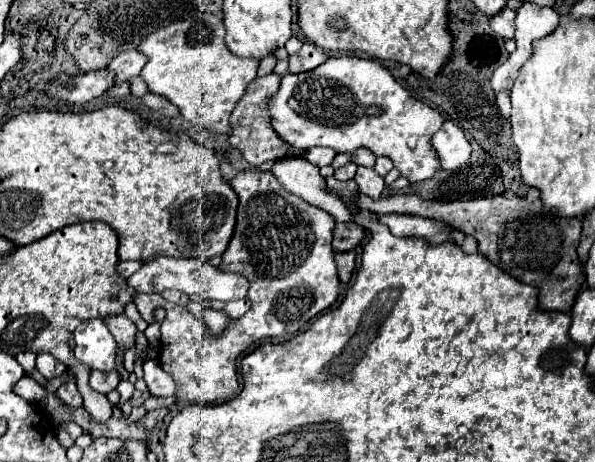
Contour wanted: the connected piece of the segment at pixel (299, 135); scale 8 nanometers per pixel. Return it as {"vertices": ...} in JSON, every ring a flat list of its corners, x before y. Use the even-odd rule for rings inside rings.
{"vertices":[[357,55,331,57,307,73,285,75,277,93,269,99,267,107,271,113,271,125,277,135,287,145,299,151,309,151,311,147,331,147,337,153,353,153,355,149,365,147,373,151,375,157,389,157,395,169,411,183,429,179,439,169,439,159,435,157,435,149,431,147,431,137,435,131,441,129,445,119,429,105,411,97,395,81,391,71,375,59,365,59]]}

